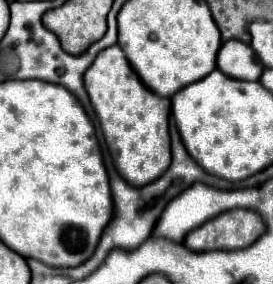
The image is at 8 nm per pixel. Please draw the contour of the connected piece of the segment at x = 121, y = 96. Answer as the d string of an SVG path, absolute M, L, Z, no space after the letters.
M110 46L96 56L84 74L84 86L100 120L104 140L118 174L132 186L146 186L160 178L160 174L164 174L164 170L170 166L170 100L152 94L140 82L118 46Z

